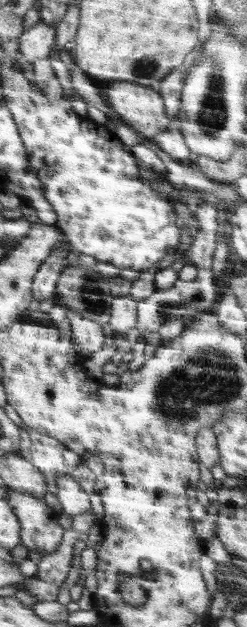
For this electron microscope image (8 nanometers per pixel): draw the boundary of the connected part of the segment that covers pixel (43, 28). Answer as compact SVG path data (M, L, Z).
M39 22L36 26L21 34L19 37L19 52L31 64L34 63L34 60L48 58L55 37L56 28Z

